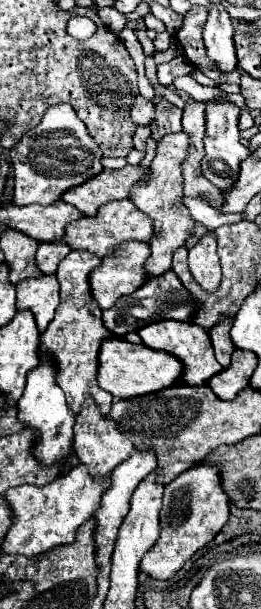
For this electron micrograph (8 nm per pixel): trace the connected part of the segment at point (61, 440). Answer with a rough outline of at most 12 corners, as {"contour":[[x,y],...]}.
{"contour":[[50,352],[28,372],[18,418],[36,458],[66,460],[76,414]]}

